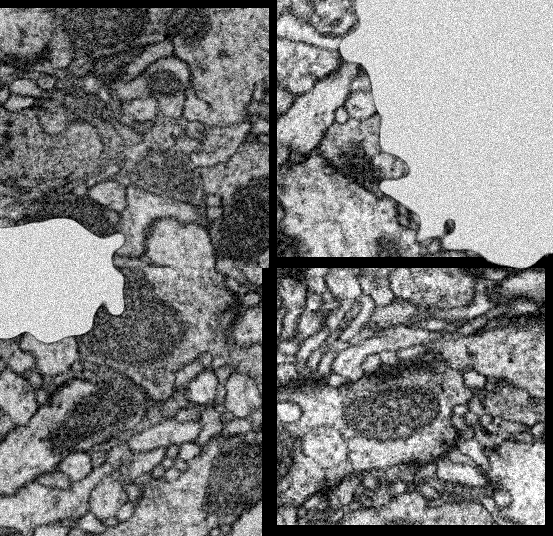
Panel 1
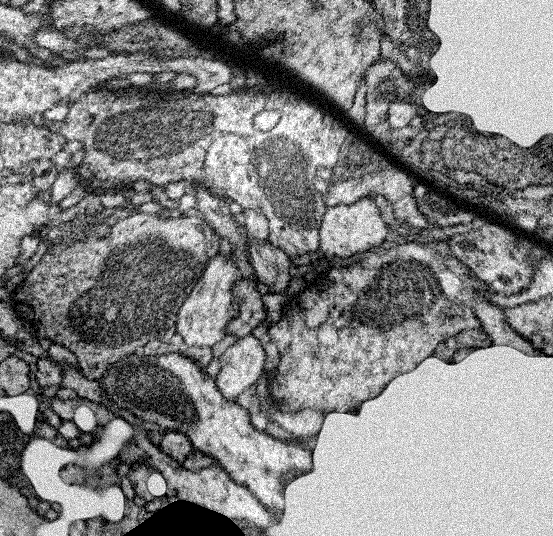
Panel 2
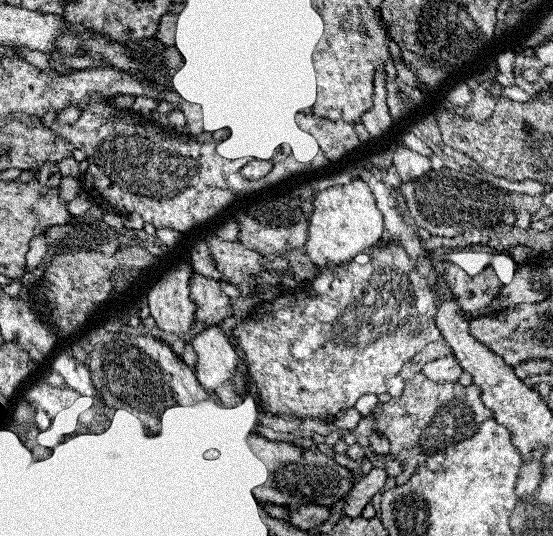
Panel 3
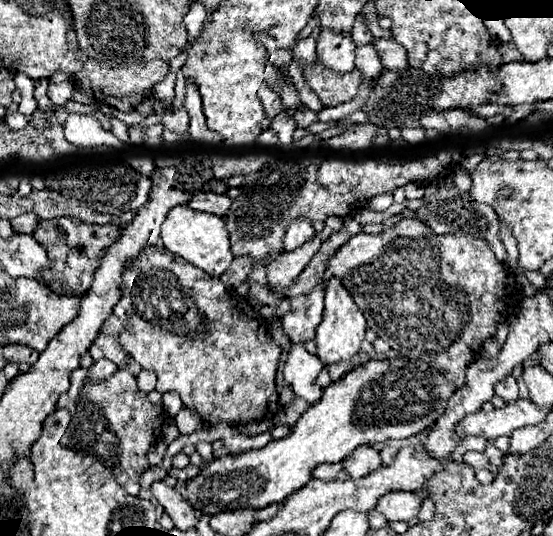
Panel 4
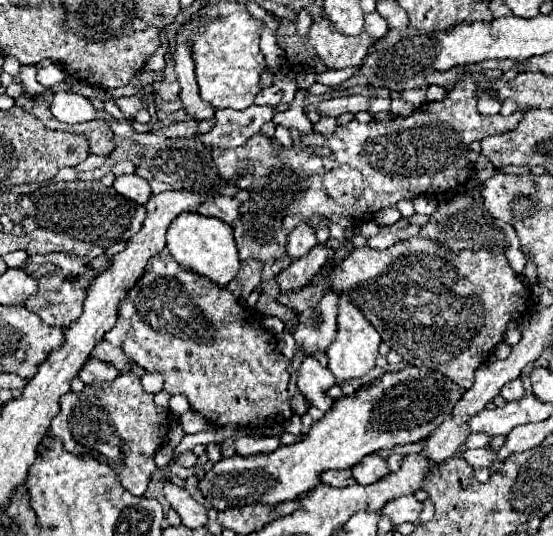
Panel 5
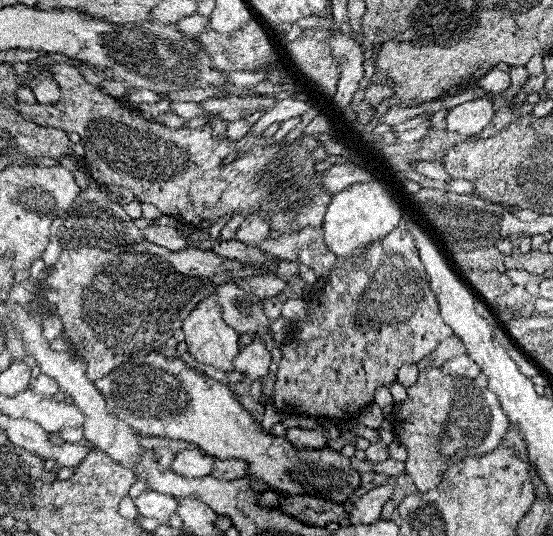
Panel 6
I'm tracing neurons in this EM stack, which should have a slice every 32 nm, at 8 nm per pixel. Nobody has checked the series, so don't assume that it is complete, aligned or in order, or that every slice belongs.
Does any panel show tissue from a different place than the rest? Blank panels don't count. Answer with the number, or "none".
none

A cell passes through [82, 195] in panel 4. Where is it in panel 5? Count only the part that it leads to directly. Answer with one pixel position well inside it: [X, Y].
[87, 211]

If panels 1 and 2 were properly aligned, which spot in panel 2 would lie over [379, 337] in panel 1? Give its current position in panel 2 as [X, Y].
[170, 58]

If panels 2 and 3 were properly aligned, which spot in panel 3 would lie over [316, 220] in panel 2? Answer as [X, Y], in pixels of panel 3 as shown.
[305, 210]

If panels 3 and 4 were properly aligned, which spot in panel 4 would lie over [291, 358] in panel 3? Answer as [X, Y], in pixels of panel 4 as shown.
[239, 360]

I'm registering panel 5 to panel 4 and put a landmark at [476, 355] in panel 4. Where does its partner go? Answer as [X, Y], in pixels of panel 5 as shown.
[485, 360]

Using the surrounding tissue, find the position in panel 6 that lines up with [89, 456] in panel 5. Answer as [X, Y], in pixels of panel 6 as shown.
[471, 453]

